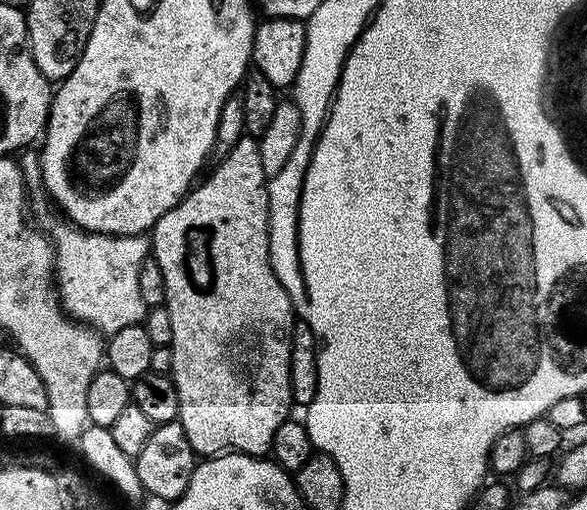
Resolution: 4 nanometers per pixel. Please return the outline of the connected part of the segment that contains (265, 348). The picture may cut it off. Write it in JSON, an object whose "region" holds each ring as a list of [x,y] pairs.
{"region":[[[251,136],[240,138],[227,154],[219,159],[220,163],[212,170],[212,175],[185,194],[184,198],[166,216],[162,216],[153,224],[150,231],[150,254],[155,258],[158,268],[162,268],[162,280],[166,280],[165,303],[170,312],[170,328],[172,329],[172,372],[171,378],[178,388],[178,421],[186,428],[186,440],[190,440],[190,448],[198,456],[215,456],[225,452],[264,456],[272,449],[274,432],[278,432],[278,424],[289,421],[288,409],[293,409],[292,389],[290,388],[290,352],[292,351],[292,328],[294,311],[292,301],[286,288],[278,280],[272,267],[270,256],[270,236],[268,235],[268,184],[270,179],[262,172],[262,152],[260,143]]]}

